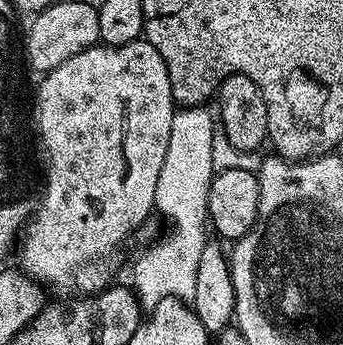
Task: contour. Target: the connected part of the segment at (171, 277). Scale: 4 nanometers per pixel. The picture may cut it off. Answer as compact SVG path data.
M204 105L190 106L188 108L181 108L174 113L173 123L171 124L171 136L169 137L169 143L167 144L167 156L163 160L163 168L159 168L159 184L155 188L155 210L159 215L162 214L167 221L173 225L173 230L169 230L160 235L156 240L150 241L149 246L137 259L133 262L133 282L131 281L132 289L135 291L142 307L152 308L155 304L159 304L159 300L164 298L179 298L182 300L192 299L193 293L195 292L195 276L199 273L199 256L203 256L203 248L207 241L207 235L205 235L205 230L207 231L207 223L209 221L209 189L213 183L213 175L215 173L212 160L211 160L211 146L212 146L212 136L215 129L215 118L205 111L206 107Z

